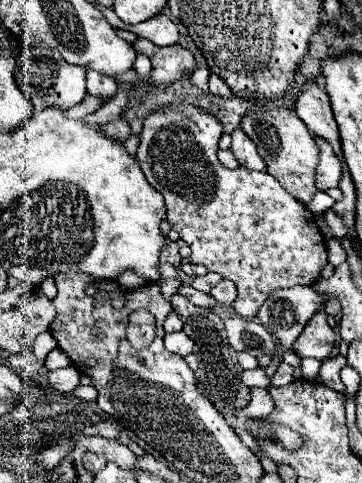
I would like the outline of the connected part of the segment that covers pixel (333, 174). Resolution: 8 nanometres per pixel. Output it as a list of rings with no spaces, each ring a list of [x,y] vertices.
[[[315,138],[321,154],[319,154],[319,166],[317,166],[317,174],[315,174],[315,182],[319,190],[329,190],[329,188],[337,188],[339,180],[341,180],[341,162],[337,160],[337,156],[333,154],[331,146],[325,140]]]

